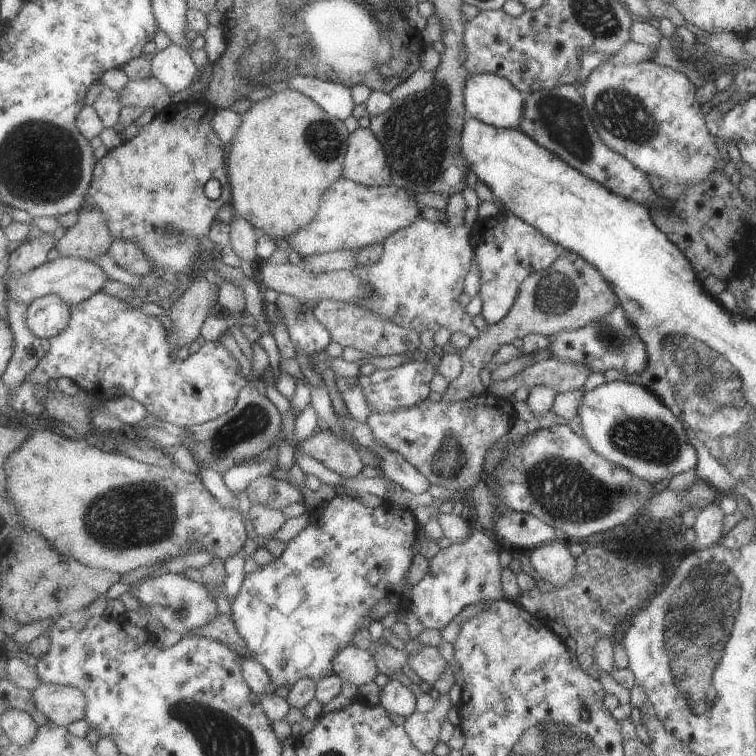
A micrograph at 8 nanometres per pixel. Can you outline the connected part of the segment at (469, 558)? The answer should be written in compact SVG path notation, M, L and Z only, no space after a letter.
M476 526L466 542L452 543L430 560L429 572L414 588L414 604L411 605L411 610L426 628L442 631L469 604L507 598L500 581L502 567L496 543Z

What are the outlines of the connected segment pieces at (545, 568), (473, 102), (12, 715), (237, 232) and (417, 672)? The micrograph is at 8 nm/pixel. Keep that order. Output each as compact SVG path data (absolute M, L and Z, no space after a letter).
M561 538L530 550L530 562L539 580L562 588L576 576L576 558L569 545L567 539Z
M492 73L476 74L465 88L466 110L496 128L514 128L524 120L524 94L506 78Z
M23 709L8 710L4 714L3 724L11 742L20 744L20 746L32 744L40 734L41 726L38 726L32 714Z
M239 216L233 223L231 236L231 248L238 256L248 263L261 261L258 252L258 241L262 233L252 222Z
M425 646L422 650L413 653L409 660L409 666L412 668L415 679L423 679L433 685L442 678L444 670L448 666L440 648L434 646Z

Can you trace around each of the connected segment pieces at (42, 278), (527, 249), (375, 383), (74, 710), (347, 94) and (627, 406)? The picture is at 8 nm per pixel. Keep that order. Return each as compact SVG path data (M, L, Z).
M59 256L53 261L44 263L44 266L36 268L30 274L14 274L10 276L10 284L7 285L11 298L18 302L26 302L32 304L40 298L44 298L50 294L58 294L71 305L86 302L100 291L104 291L104 285L110 278L102 269L100 264L96 264L94 260L86 260L86 258Z
M504 210L495 217L476 219L471 227L474 254L478 248L476 264L480 272L478 294L483 302L481 313L489 325L496 324L511 311L520 284L530 274L550 268L550 265L558 259L558 244L548 240L525 220Z
M429 359L412 360L410 363L404 363L393 369L377 369L369 376L360 376L360 384L362 384L374 412L376 410L398 412L402 408L412 408L412 406L428 400L430 394L434 392L432 380L438 373L439 369L436 370L436 366Z
M44 683L34 693L38 709L60 726L87 718L88 696L76 686Z
M294 76L288 83L292 89L306 93L322 105L334 118L348 120L357 102L352 87L345 86L337 80L330 81L311 76Z
M625 380L605 382L590 391L584 392L580 408L575 415L580 419L584 436L590 443L590 448L602 458L606 458L608 462L630 470L636 478L642 478L642 480L655 485L660 481L670 480L674 476L682 474L682 472L696 468L697 452L686 434L686 424L680 422L670 412L670 408L654 392L650 392L644 386Z

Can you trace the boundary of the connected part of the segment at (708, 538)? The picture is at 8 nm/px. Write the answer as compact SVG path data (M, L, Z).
M718 499L699 511L693 525L696 533L694 547L703 549L711 547L713 544L721 544L721 538L724 535L722 532L724 516L726 514L720 508Z

